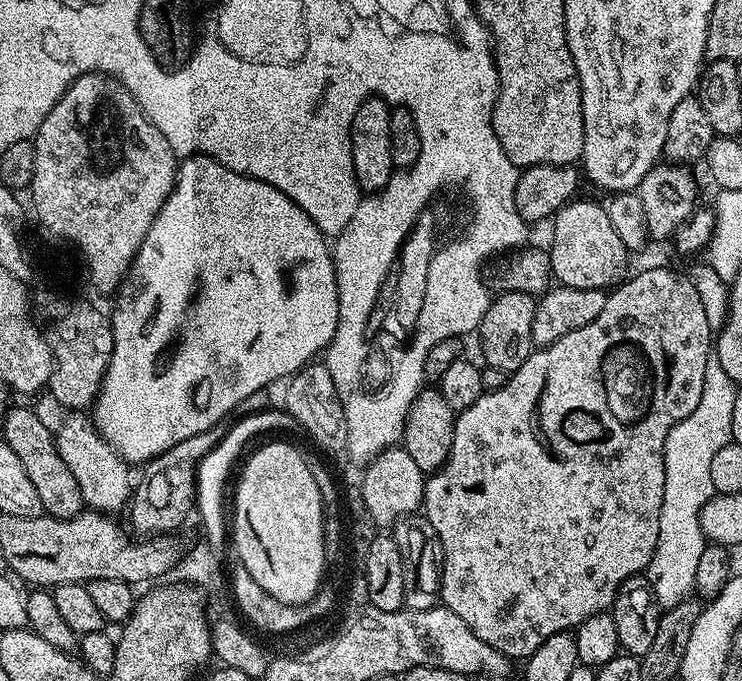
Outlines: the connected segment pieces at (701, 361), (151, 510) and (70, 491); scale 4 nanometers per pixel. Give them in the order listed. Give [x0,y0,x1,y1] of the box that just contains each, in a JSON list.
[[422,268,714,658],[130,422,229,538],[2,406,85,520]]

